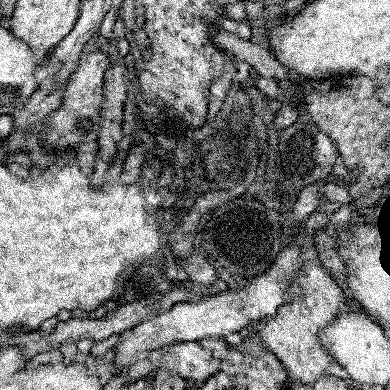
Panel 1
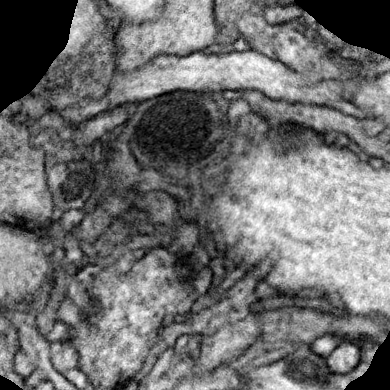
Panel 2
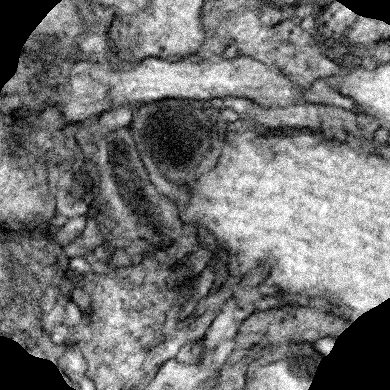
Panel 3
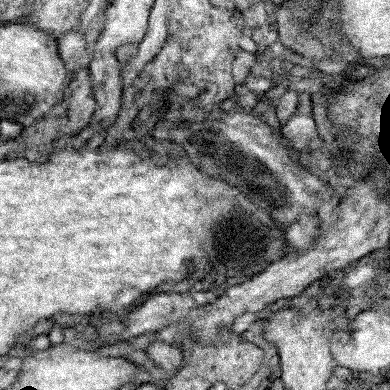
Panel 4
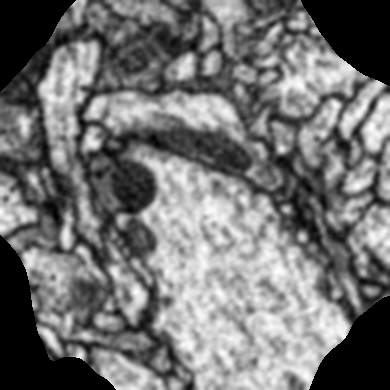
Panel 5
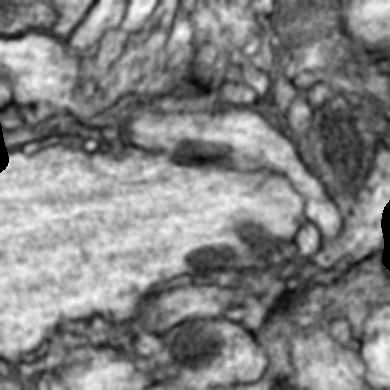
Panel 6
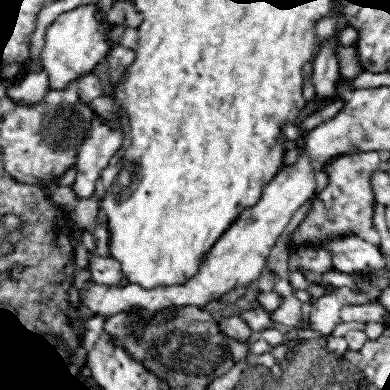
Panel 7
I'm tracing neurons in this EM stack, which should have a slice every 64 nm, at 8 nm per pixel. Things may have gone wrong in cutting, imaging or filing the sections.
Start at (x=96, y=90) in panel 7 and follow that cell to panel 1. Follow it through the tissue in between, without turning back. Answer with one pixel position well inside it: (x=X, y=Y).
(x=194, y=363)

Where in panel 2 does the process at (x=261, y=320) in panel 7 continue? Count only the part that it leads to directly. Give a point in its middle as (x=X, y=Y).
(x=68, y=221)

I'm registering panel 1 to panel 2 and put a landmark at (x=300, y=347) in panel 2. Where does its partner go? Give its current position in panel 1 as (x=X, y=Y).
(x=21, y=113)

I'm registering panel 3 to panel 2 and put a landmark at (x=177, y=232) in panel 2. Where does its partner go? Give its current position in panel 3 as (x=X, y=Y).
(x=176, y=233)

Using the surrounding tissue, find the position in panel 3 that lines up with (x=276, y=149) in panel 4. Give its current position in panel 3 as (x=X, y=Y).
(x=100, y=195)

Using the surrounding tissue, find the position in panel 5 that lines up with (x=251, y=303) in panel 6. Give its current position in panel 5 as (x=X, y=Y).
(x=78, y=230)

